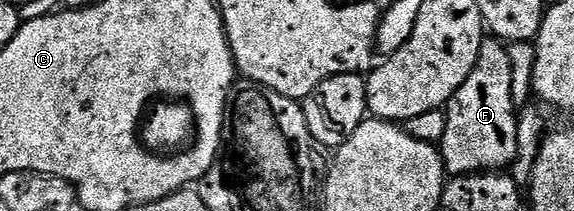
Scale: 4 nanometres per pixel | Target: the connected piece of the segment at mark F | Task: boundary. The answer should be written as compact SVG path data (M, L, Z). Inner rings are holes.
M495 37L485 38L476 68L454 93L446 108L446 133L438 144L449 176L503 172L515 164L518 149L518 108L511 99L511 63L508 47Z

